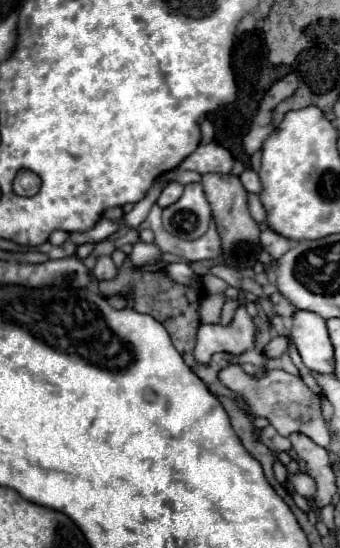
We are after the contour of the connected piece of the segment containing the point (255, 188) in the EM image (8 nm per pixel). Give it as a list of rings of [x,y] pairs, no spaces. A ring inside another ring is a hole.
[[[244,170],[240,174],[240,180],[242,180],[242,184],[244,184],[244,188],[248,192],[252,192],[252,194],[260,194],[262,192],[262,182],[260,182],[260,178],[258,178],[258,174],[254,170]]]

